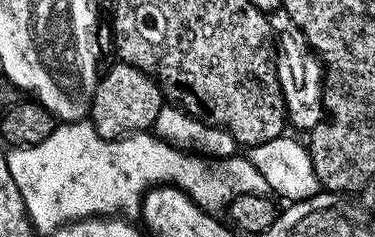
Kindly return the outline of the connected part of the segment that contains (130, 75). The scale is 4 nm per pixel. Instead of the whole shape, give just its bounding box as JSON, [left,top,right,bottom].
[92,63,166,137]

